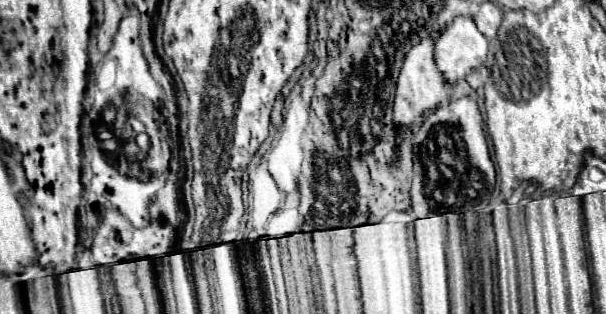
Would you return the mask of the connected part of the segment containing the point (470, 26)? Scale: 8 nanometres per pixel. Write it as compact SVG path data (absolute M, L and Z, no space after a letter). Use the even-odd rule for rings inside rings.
M457 16L443 30L441 38L435 44L435 62L447 82L457 82L459 78L465 78L465 74L471 68L477 68L487 62L487 50L489 50L489 38L477 28L475 20L471 16Z

